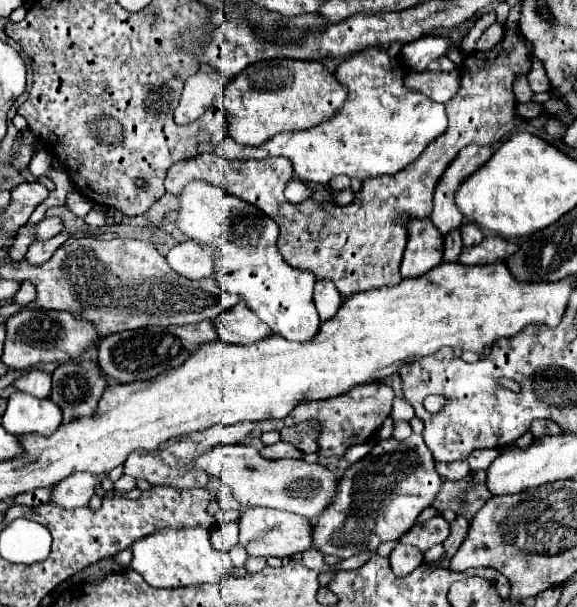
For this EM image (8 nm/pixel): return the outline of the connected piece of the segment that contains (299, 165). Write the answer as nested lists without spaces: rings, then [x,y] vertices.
[[[367,48],[351,58],[345,58],[335,76],[349,88],[343,108],[329,120],[301,132],[285,132],[269,138],[261,146],[237,144],[225,136],[215,154],[227,160],[285,156],[291,160],[299,180],[309,184],[327,184],[331,178],[345,174],[349,178],[367,180],[383,174],[395,174],[415,162],[423,150],[447,130],[445,106],[433,102],[425,94],[407,90],[405,78],[399,76],[399,62],[383,48]]]

